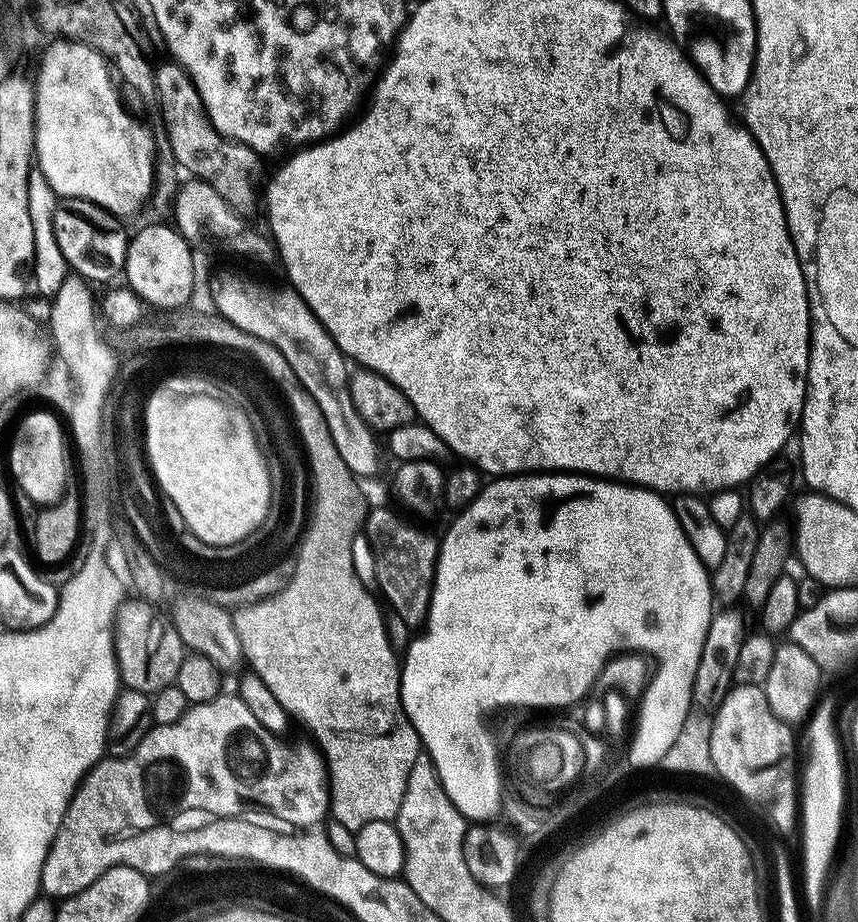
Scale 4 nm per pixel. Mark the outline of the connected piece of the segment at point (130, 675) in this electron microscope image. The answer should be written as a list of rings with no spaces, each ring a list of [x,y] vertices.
[[[141,598],[131,600],[121,605],[114,625],[117,664],[121,679],[127,687],[154,694],[175,685],[184,662],[186,647],[168,616],[166,618],[152,612],[153,605]]]

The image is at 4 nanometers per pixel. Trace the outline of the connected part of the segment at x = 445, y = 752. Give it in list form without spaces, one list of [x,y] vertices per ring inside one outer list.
[[[538,472],[489,479],[481,487],[478,498],[453,516],[456,517],[452,525],[438,540],[436,584],[432,588],[428,619],[419,633],[421,636],[409,643],[402,656],[400,697],[414,730],[418,730],[423,751],[428,753],[450,802],[454,802],[465,821],[488,822],[493,819],[491,816],[499,817],[502,812],[502,789],[496,785],[496,772],[501,766],[488,768],[488,736],[484,736],[484,728],[480,728],[480,708],[484,708],[484,704],[500,704],[500,700],[509,700],[514,706],[526,706],[530,702],[539,702],[543,706],[560,704],[560,700],[572,700],[572,696],[580,696],[580,692],[584,692],[584,684],[592,680],[596,668],[600,668],[600,660],[608,652],[637,648],[640,652],[649,652],[660,663],[660,669],[657,672],[655,669],[650,676],[652,692],[648,692],[646,710],[650,717],[651,735],[656,735],[652,740],[652,756],[656,762],[663,761],[670,746],[674,746],[678,730],[682,730],[682,722],[686,720],[692,701],[694,674],[698,674],[698,658],[702,658],[706,630],[712,625],[714,615],[709,569],[694,552],[694,546],[690,546],[690,538],[686,538],[671,503],[661,493],[634,484],[575,472]]]

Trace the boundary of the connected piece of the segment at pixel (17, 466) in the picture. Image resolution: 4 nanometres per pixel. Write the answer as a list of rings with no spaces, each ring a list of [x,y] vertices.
[[[32,412],[25,418],[24,421],[21,422],[20,425],[17,426],[16,433],[14,433],[12,436],[12,449],[10,449],[8,452],[8,464],[10,467],[12,467],[12,476],[14,479],[16,479],[17,486],[20,487],[21,490],[24,491],[34,503],[36,503],[36,506],[45,506],[54,503],[64,492],[65,488],[67,488],[67,486],[70,484],[70,479],[68,479],[68,460],[66,457],[64,457],[64,434],[66,438],[65,429],[64,432],[62,429],[60,429],[59,422],[56,421],[50,413]]]

